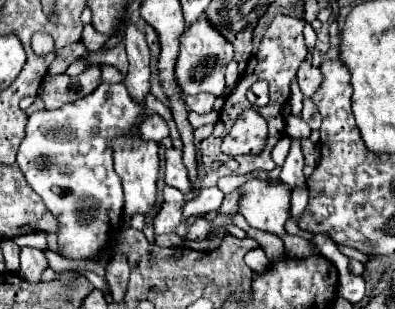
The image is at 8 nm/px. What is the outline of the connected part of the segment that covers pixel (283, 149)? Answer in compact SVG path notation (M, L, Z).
M283 137L278 141L271 152L272 160L276 165L282 166L286 156L289 153L289 149L291 146L291 139L288 137Z

